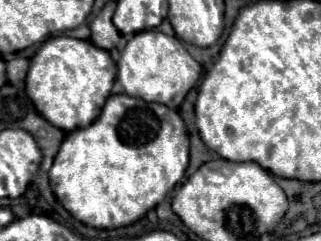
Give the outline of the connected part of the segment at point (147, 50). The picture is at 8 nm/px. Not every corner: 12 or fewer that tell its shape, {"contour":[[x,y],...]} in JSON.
{"contour":[[154,29],[128,41],[117,81],[130,97],[180,107],[202,67]]}

